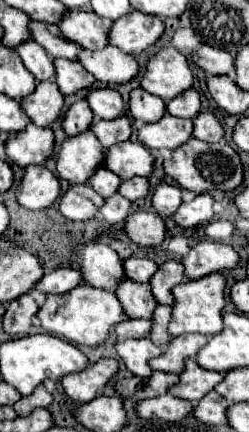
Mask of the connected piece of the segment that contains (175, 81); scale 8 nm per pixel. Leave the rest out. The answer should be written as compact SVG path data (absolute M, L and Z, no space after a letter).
M161 48L147 62L141 86L167 102L177 94L193 88L193 82L195 78L189 68L187 56L183 56L175 48Z

